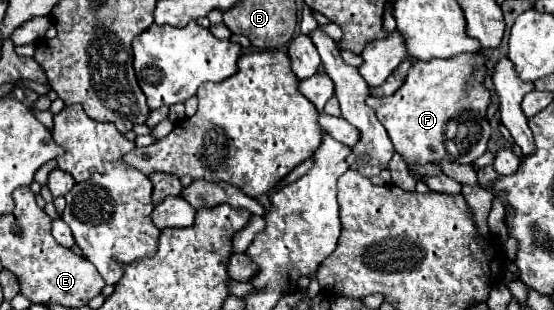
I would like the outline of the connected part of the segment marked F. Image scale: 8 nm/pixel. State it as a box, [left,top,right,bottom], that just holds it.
[366,52,494,164]

